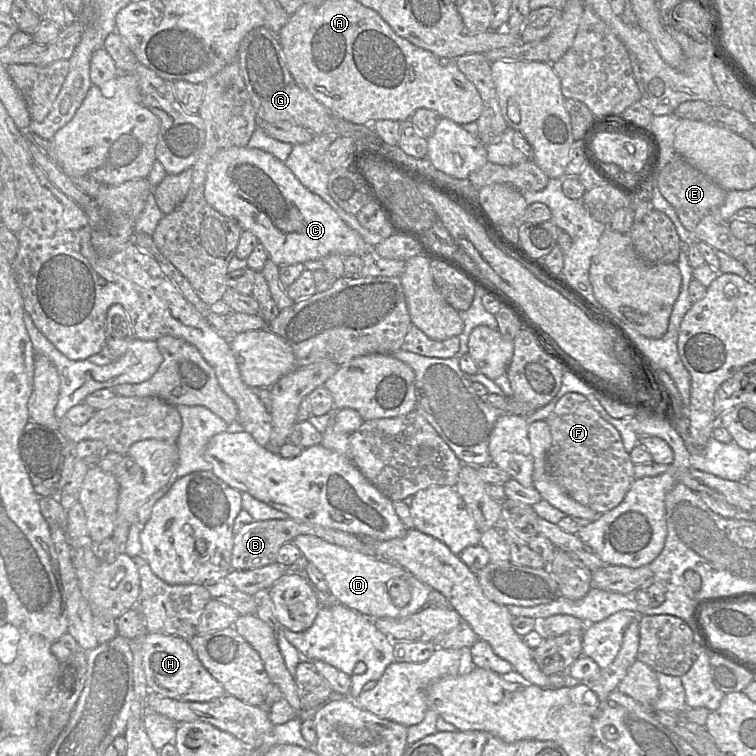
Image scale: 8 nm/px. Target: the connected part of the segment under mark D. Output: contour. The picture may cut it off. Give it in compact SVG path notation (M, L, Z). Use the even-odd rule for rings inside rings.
M299 535L293 539L302 556L313 564L324 576L330 595L336 602L345 605L371 619L403 618L415 614L427 606L428 595L432 588L419 581L404 568L361 552L331 544L312 535ZM393 578L406 580L411 588L411 600L403 608L396 607L389 597L388 581Z

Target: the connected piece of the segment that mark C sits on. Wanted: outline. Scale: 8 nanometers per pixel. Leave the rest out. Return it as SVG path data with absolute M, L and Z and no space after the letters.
M233 146L218 151L207 168L204 197L216 211L236 220L242 230L252 232L278 267L316 261L334 254L363 257L368 249L374 248L369 247L320 196L303 186L284 162L261 149Z

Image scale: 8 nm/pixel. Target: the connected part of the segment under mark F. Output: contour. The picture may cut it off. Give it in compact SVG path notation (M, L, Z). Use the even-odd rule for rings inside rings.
M568 392L546 419L551 432L547 455L548 471L561 488L598 515L617 507L633 484L634 463L625 450L619 431L604 420L580 393Z

